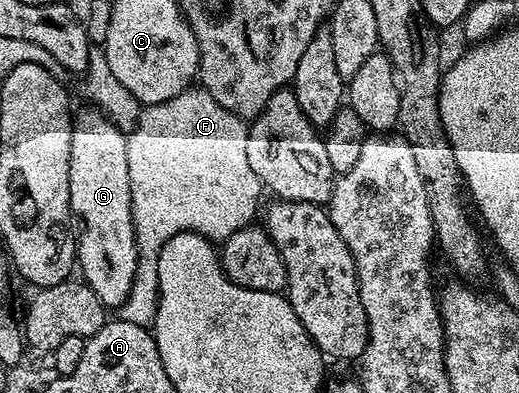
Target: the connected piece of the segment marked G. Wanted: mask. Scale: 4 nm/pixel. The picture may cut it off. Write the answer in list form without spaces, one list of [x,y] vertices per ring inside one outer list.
[[[88,109],[74,115],[69,144],[69,204],[74,221],[83,225],[77,238],[77,270],[103,306],[118,308],[127,298],[140,260],[129,192],[127,134],[99,109]]]

